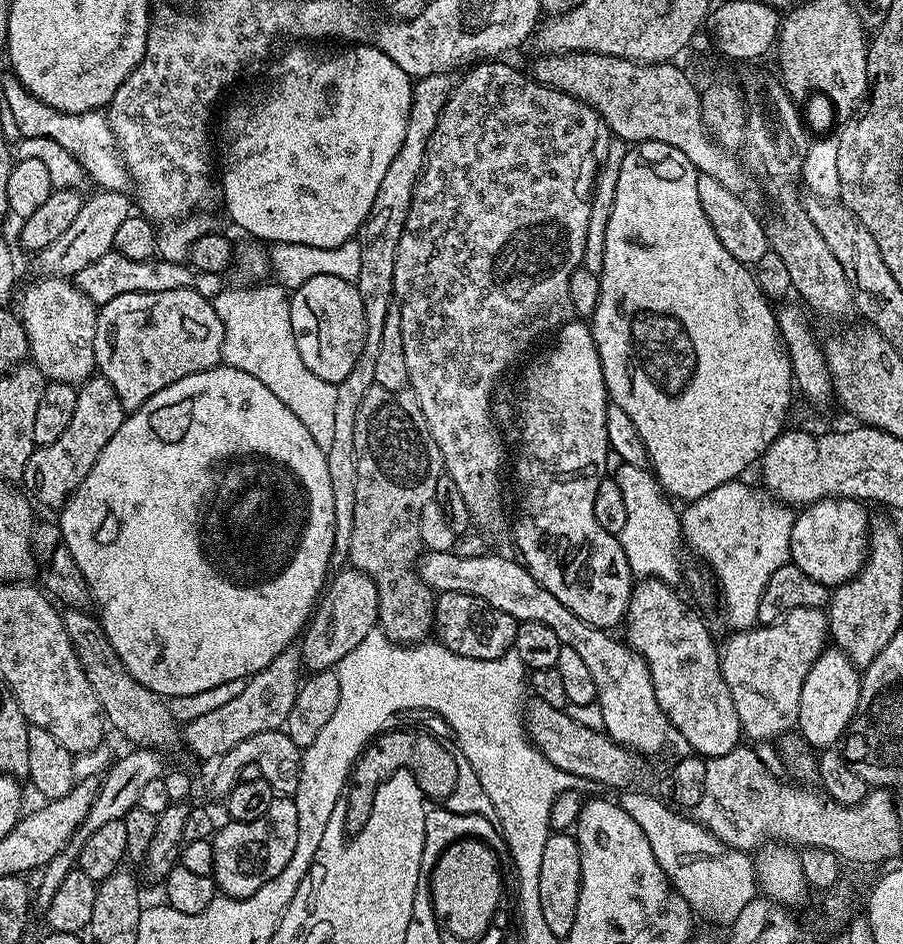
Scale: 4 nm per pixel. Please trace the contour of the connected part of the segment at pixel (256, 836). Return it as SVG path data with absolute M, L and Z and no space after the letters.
M277 795L270 802L270 810L262 818L232 820L211 837L213 868L211 877L225 896L245 900L254 890L266 886L270 878L278 878L298 846L298 806L295 799Z

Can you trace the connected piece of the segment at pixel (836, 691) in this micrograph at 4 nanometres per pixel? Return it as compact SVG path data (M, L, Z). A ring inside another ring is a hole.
M825 647L824 652L810 666L806 682L802 682L802 698L796 711L799 735L813 749L825 750L839 745L848 724L856 717L856 707L860 697L861 669L852 664L842 649Z

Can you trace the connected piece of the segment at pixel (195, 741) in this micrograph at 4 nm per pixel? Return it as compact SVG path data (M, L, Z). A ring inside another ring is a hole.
M290 646L270 662L261 672L256 672L247 681L245 689L238 698L226 706L207 711L200 718L185 723L182 728L182 740L200 760L215 761L228 750L263 731L283 729L286 718L290 718L290 709L294 706L294 698L298 698L298 690L302 683L302 661L300 649Z

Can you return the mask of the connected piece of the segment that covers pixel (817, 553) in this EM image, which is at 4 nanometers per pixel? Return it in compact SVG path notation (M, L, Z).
M819 500L816 504L807 505L804 512L795 517L793 522L793 533L790 534L790 556L791 563L798 566L798 570L810 574L814 582L822 582L829 590L837 584L844 584L853 580L859 574L860 568L866 559L868 550L868 537L870 535L870 512L859 500Z

